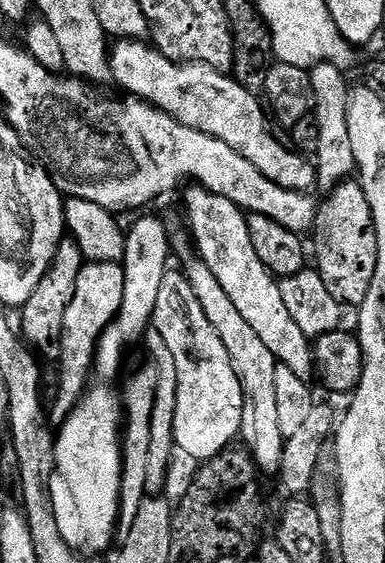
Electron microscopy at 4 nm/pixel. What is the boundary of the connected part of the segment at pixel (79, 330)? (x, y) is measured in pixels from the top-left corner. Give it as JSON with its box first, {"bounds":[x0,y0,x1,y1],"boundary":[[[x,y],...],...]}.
{"bounds":[49,262,125,425],"boundary":[[[119,262],[84,263],[81,274],[77,274],[77,286],[73,290],[73,302],[65,310],[63,338],[59,342],[59,393],[55,405],[50,405],[49,420],[52,425],[62,425],[76,404],[88,391],[87,379],[92,379],[95,367],[95,349],[101,334],[115,321],[121,310],[121,298],[125,298],[125,274]]]}

